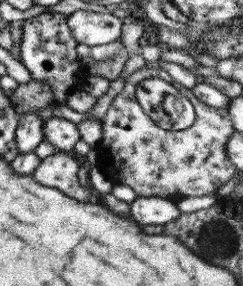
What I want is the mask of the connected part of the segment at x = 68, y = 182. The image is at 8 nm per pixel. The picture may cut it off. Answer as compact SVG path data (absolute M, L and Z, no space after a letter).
M55 152L51 157L41 160L31 176L41 185L59 189L65 195L85 203L89 201L91 193L96 192L93 187L83 187L80 184L77 176L80 165L81 160Z

